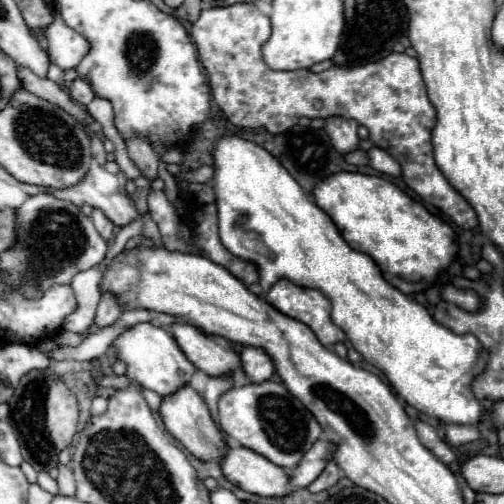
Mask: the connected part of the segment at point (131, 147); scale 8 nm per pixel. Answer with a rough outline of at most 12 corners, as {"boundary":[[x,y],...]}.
{"boundary":[[146,137],[128,139],[130,159],[148,179],[158,177],[158,153]]}

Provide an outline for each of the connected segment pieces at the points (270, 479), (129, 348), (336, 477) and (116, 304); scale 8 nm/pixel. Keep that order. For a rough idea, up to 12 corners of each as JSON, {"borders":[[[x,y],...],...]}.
{"borders":[[[246,447],[220,467],[230,483],[260,497],[292,493],[290,473]],[[150,323],[116,341],[128,377],[162,397],[198,371],[174,335]],[[334,461],[326,465],[324,473],[308,485],[310,493],[320,493],[334,487],[342,477]],[[116,293],[100,299],[94,323],[112,325],[122,307]]]}

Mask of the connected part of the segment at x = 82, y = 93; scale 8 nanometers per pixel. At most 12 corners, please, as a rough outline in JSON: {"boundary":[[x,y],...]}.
{"boundary":[[72,81],[70,95],[74,101],[88,105],[96,97],[90,83]]}

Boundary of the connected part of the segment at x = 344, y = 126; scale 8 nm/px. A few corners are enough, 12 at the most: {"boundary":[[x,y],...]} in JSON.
{"boundary":[[328,117],[324,131],[338,153],[358,149],[358,123]]}

